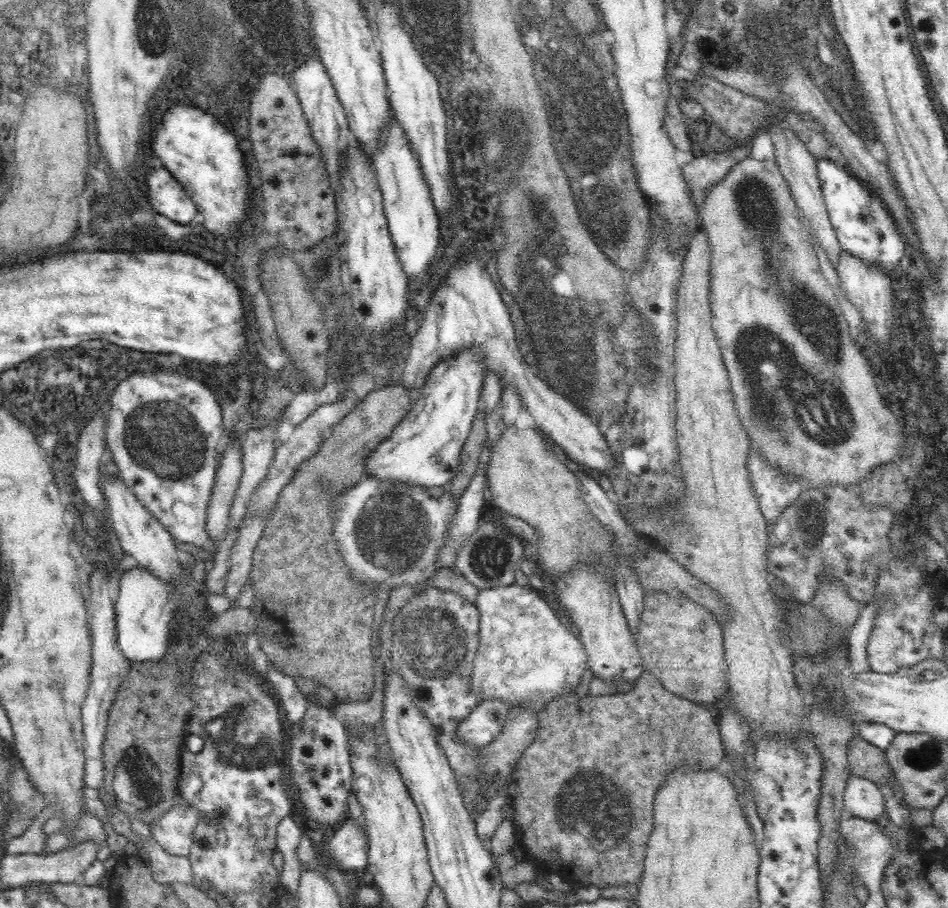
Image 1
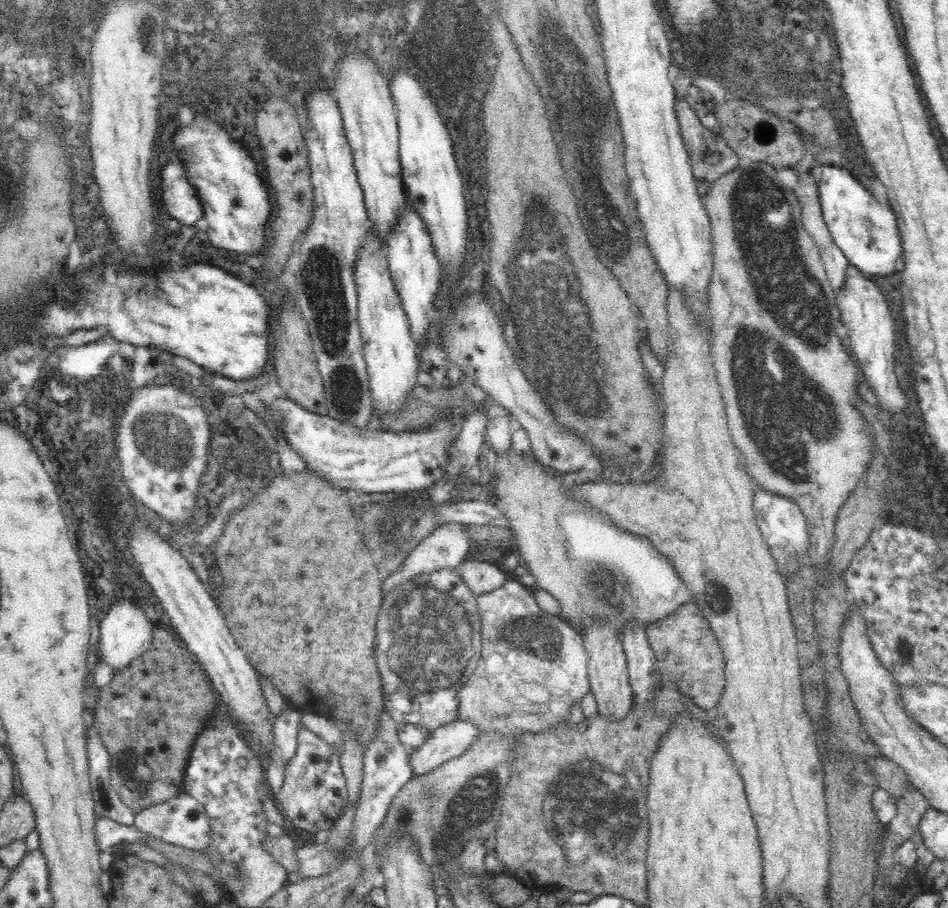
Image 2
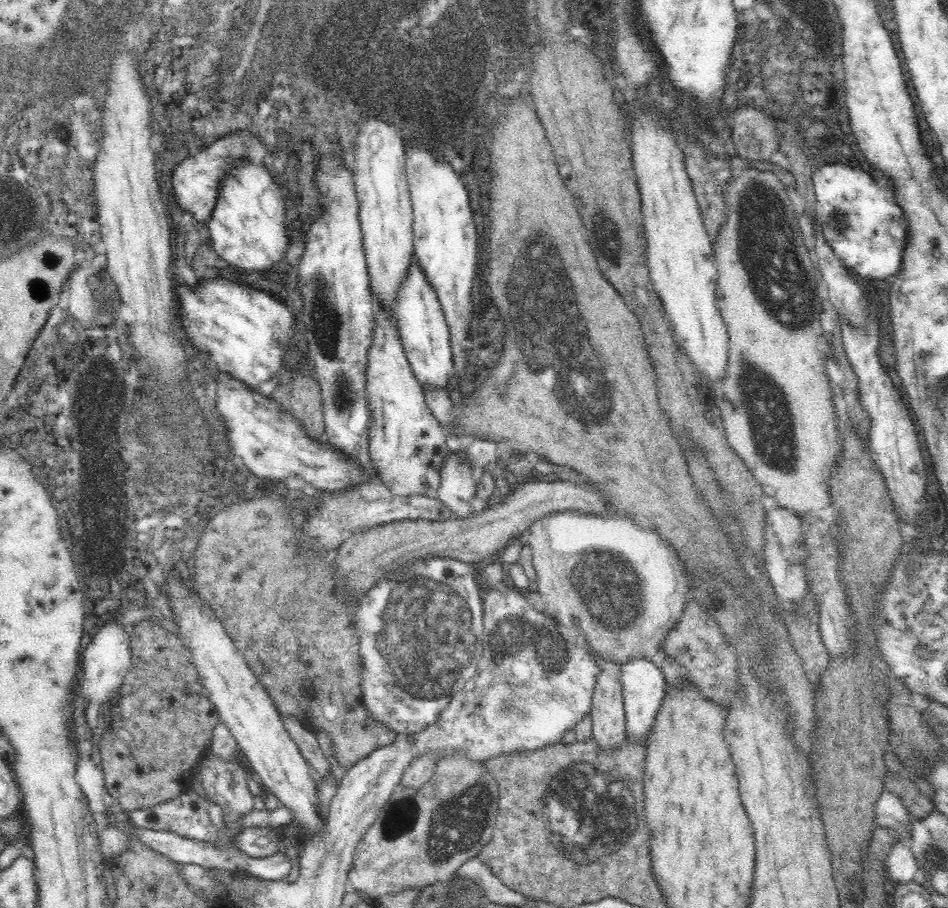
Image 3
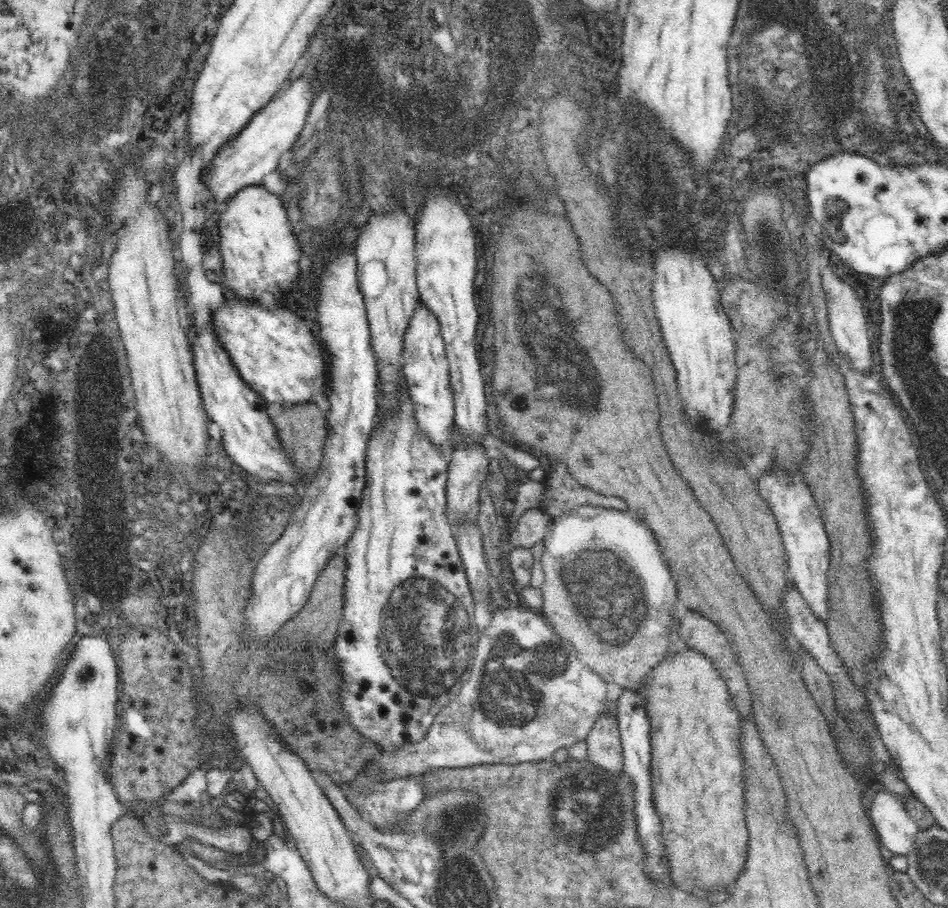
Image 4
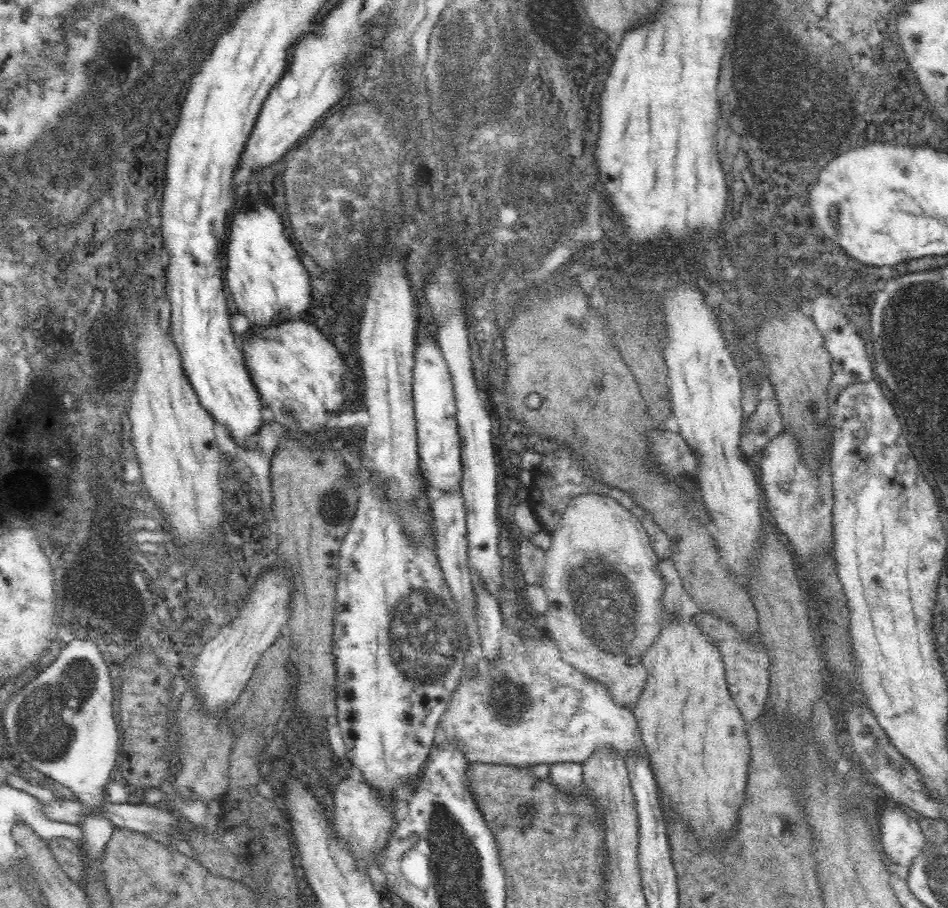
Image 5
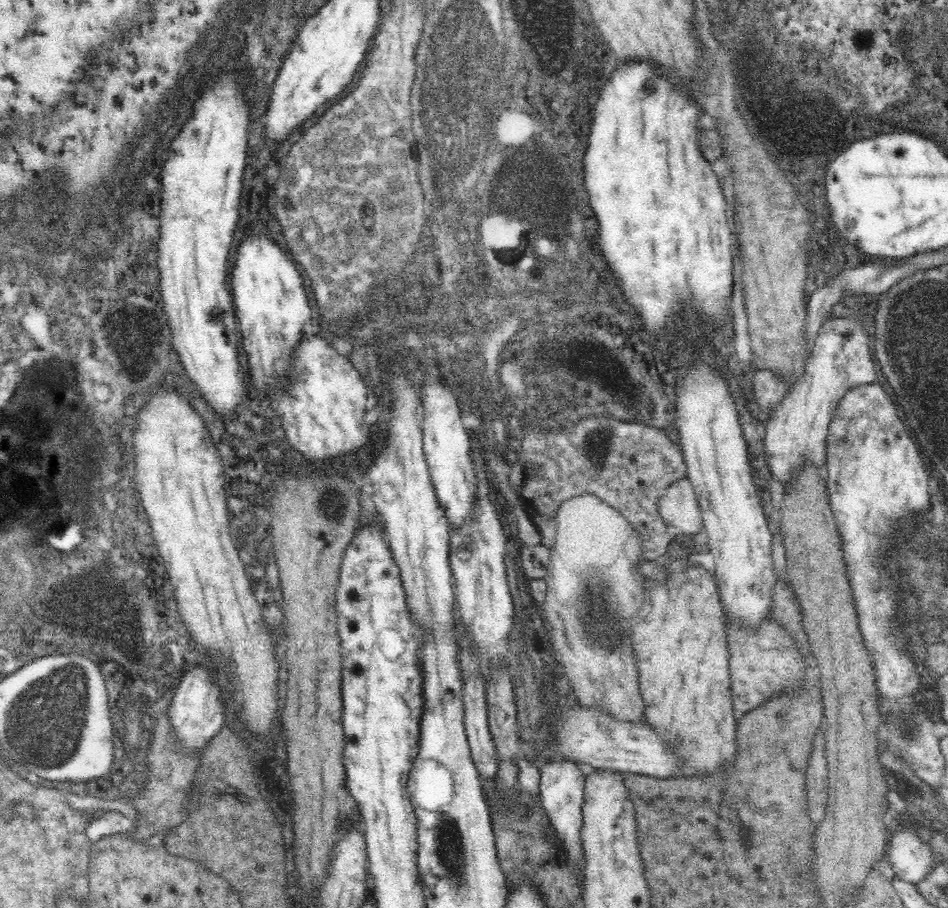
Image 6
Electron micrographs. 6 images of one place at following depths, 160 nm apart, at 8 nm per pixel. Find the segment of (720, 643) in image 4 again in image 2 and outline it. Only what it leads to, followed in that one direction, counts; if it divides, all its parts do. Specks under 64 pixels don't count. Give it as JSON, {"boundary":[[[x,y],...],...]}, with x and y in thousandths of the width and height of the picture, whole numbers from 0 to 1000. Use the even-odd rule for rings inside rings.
{"boundary":[[[732,661],[722,664],[711,675],[680,691],[682,704],[698,739],[699,751],[723,764],[744,783],[757,778],[765,757],[765,727],[762,713],[747,683]]]}

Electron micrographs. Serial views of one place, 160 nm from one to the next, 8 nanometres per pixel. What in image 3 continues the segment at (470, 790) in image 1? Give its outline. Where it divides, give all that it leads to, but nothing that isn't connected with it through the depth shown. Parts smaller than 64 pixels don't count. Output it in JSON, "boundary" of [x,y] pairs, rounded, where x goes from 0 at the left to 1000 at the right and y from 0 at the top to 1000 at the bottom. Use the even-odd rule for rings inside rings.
{"boundary":[[[454,613],[439,616],[428,620],[426,626],[407,631],[388,652],[379,661],[376,680],[376,694],[379,700],[379,721],[382,729],[381,738],[381,768],[386,782],[399,795],[404,795],[421,812],[438,809],[461,794],[464,785],[474,776],[477,764],[485,762],[489,754],[499,747],[502,737],[495,735],[502,710],[507,708],[509,702],[509,666],[505,659],[505,646],[500,638],[500,623],[480,615]]]}

